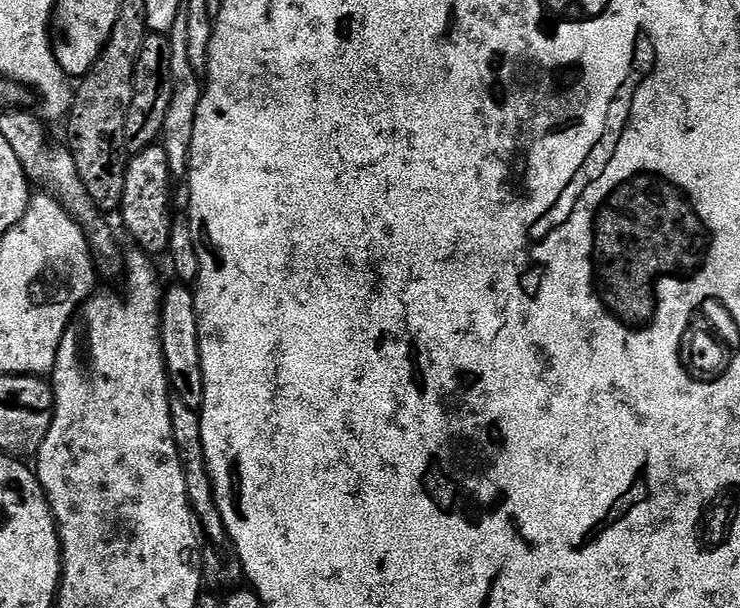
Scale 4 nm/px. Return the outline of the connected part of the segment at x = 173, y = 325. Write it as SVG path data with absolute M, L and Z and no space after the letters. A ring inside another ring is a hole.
M179 282L173 285L173 288L163 289L160 302L160 341L168 371L168 386L175 399L199 410L204 405L204 375L198 342L196 298L191 287Z

